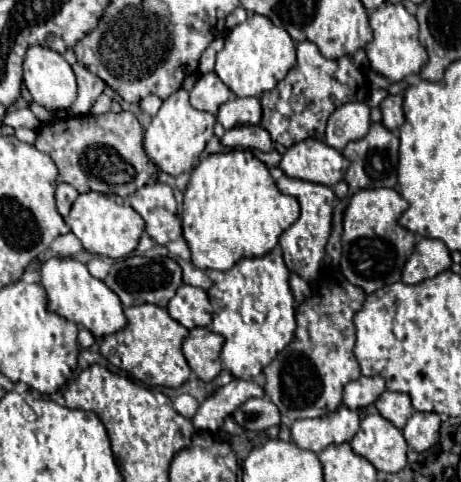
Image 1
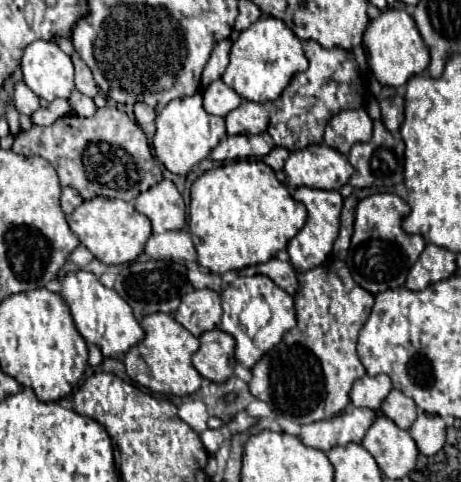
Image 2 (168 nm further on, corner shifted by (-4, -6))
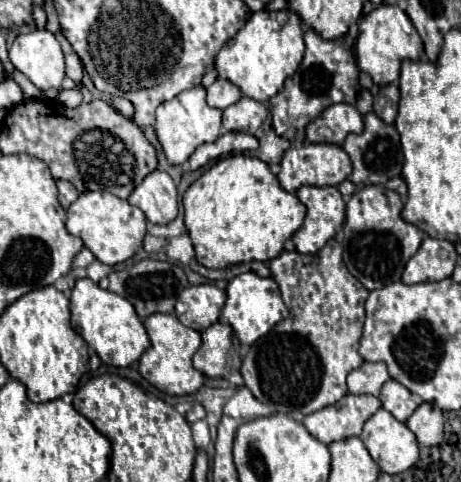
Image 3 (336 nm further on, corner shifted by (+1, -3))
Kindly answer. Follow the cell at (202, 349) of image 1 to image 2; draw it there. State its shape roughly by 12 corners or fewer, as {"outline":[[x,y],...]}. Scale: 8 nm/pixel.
{"outline":[[200,336],[192,364],[210,382],[232,376],[234,338]]}

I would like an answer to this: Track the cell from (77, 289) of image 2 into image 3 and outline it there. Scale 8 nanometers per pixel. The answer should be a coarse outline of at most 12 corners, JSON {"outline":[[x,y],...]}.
{"outline":[[79,279],[71,325],[107,365],[151,347],[135,307]]}

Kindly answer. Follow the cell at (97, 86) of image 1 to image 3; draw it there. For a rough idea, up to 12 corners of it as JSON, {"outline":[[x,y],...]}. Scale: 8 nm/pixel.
{"outline":[[61,31],[55,37],[65,53],[65,73],[73,81],[83,77],[81,59]]}

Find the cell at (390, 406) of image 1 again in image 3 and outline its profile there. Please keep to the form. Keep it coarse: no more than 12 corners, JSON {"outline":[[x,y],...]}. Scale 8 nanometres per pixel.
{"outline":[[395,379],[383,385],[379,399],[397,421],[407,421],[419,405]]}

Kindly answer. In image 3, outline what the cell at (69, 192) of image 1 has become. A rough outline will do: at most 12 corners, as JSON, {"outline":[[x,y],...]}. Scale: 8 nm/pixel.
{"outline":[[57,181],[59,203],[65,209],[79,197],[69,181]]}

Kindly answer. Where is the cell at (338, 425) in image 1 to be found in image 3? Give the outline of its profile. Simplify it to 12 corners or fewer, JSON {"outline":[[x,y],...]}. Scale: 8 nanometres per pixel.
{"outline":[[373,395],[309,413],[307,431],[329,445],[361,435],[381,407]]}

